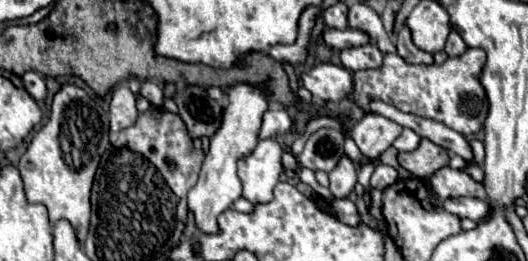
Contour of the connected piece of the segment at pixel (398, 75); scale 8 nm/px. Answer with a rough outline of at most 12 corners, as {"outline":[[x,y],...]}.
{"outline":[[485,52],[415,66],[385,54],[355,72],[359,108],[383,100],[463,136],[487,118]]}

